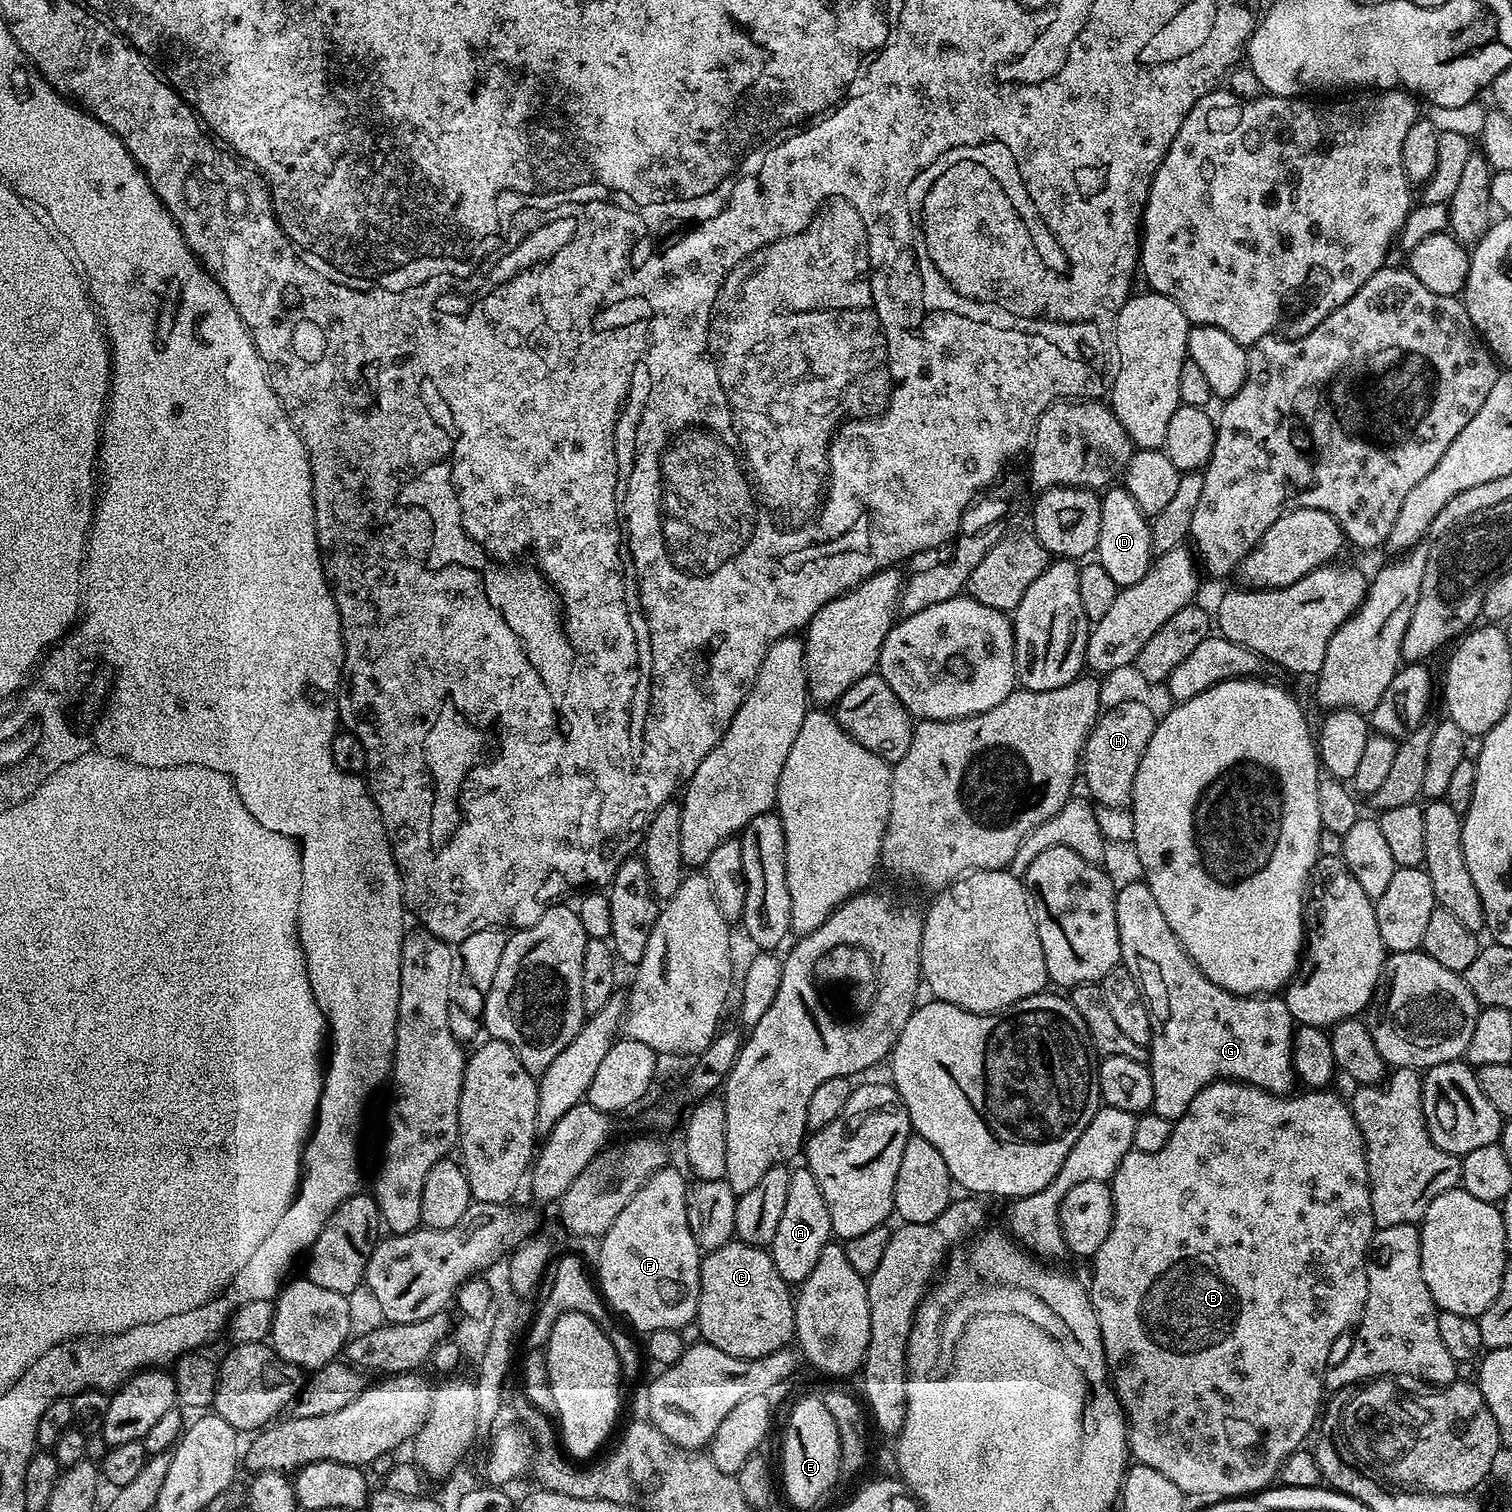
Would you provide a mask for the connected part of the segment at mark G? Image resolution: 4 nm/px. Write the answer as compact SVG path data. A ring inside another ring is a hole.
M1136 880L1129 885L1116 889L1116 901L1114 902L1114 918L1118 922L1118 942L1120 943L1120 958L1123 967L1132 971L1134 978L1140 981L1140 991L1144 994L1144 1000L1148 1003L1148 1013L1152 1019L1152 1042L1150 1045L1150 1067L1152 1070L1152 1081L1154 1082L1154 1098L1152 1108L1162 1118L1177 1121L1183 1116L1184 1111L1194 1102L1194 1098L1206 1085L1216 1080L1239 1080L1241 1084L1252 1084L1267 1092L1277 1094L1288 1094L1293 1091L1292 1084L1297 1083L1296 1072L1292 1069L1292 1033L1294 1021L1290 1010L1283 998L1276 994L1261 994L1258 996L1237 996L1234 992L1228 992L1222 986L1210 982L1206 974L1198 970L1198 966L1186 954L1186 950L1178 942L1174 930L1170 930L1170 922L1166 922L1166 914L1158 910L1158 902L1154 902L1154 894L1148 885Z

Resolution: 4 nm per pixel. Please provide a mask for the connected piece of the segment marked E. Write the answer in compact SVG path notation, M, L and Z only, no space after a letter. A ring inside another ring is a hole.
M819 1395L804 1396L793 1406L784 1428L784 1492L794 1507L808 1508L835 1486L840 1475L838 1426Z

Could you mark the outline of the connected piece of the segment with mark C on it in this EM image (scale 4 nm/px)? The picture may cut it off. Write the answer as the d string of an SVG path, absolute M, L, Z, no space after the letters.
M733 1238L707 1253L700 1262L700 1297L694 1324L704 1335L703 1343L718 1346L734 1358L762 1358L791 1345L796 1330L794 1296L778 1274L771 1251Z

